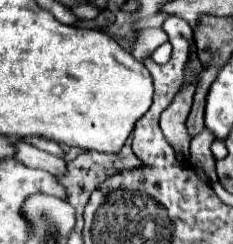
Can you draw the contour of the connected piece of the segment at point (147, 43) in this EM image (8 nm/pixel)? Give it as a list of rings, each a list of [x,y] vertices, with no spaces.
[[[137,29],[135,39],[131,43],[131,55],[137,61],[143,61],[165,41],[167,41],[167,35],[163,29]]]

